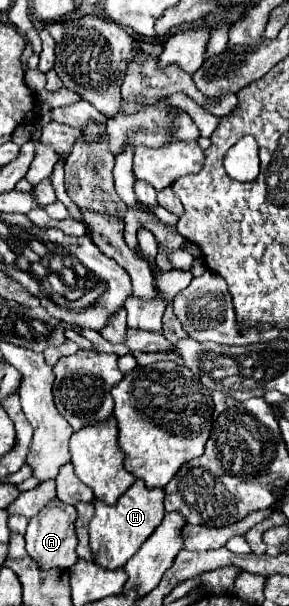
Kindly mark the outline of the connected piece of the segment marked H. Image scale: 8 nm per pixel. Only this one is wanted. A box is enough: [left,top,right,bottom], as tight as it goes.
[90,480,164,570]

